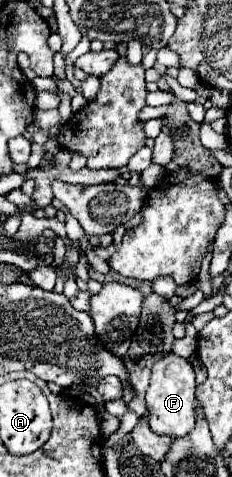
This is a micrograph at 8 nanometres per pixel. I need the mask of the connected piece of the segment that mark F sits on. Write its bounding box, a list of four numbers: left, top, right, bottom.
[146,354,194,438]

